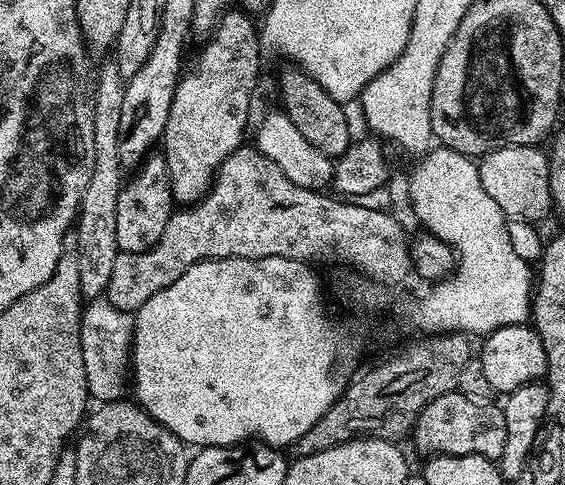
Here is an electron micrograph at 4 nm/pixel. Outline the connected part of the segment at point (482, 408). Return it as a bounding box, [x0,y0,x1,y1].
[414,392,505,460]

